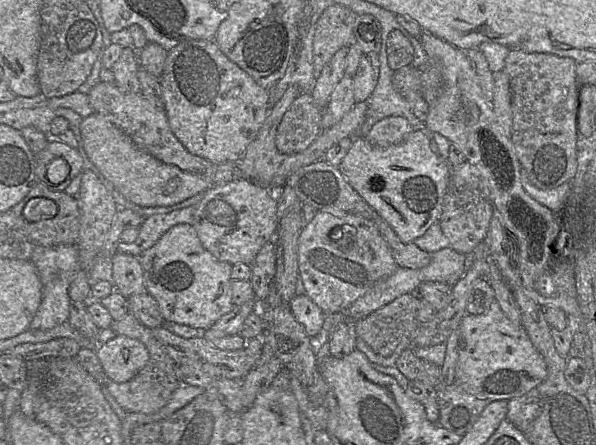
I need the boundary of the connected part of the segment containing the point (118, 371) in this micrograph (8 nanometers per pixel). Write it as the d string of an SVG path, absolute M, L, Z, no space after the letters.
M115 335L96 351L106 376L113 382L131 380L148 362L149 352L138 339Z

